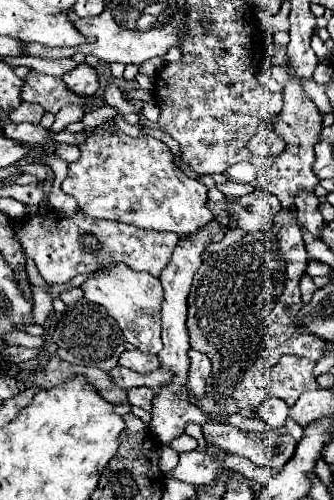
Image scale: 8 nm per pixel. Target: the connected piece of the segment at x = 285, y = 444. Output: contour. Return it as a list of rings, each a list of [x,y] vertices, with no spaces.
[[[208,422],[202,426],[204,438],[210,438],[214,446],[222,446],[222,450],[230,454],[244,456],[258,466],[282,468],[296,450],[296,440],[290,434],[278,434],[274,430],[266,432],[248,432],[230,424]]]

